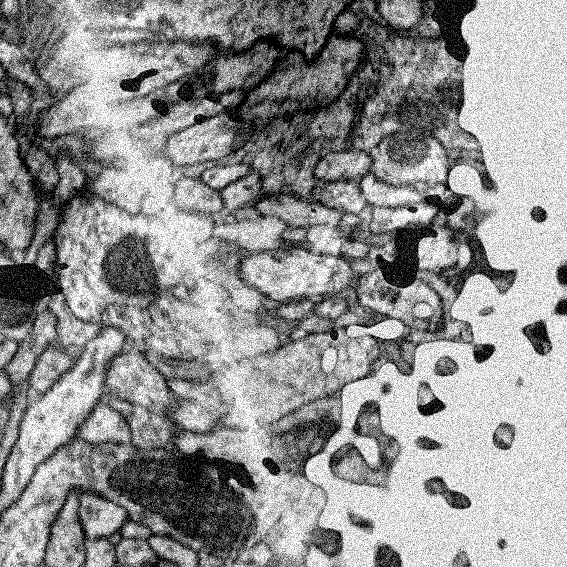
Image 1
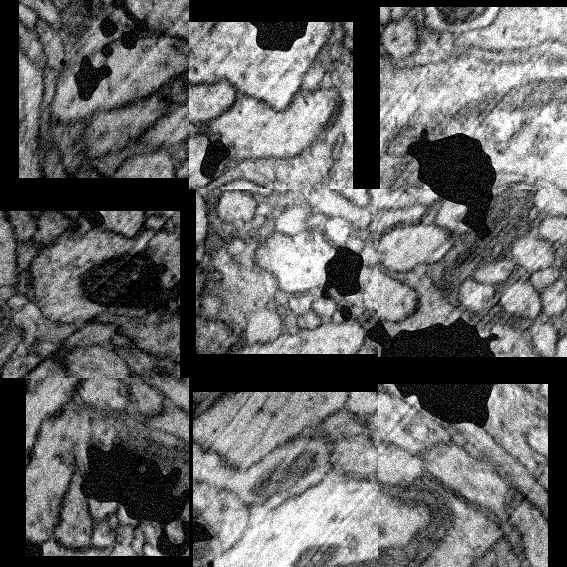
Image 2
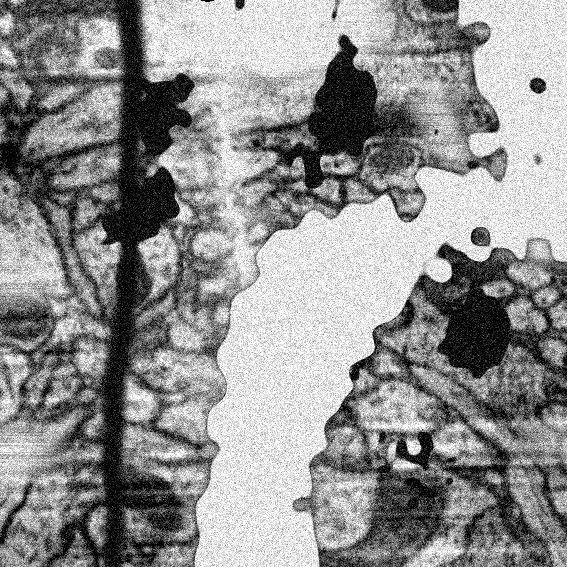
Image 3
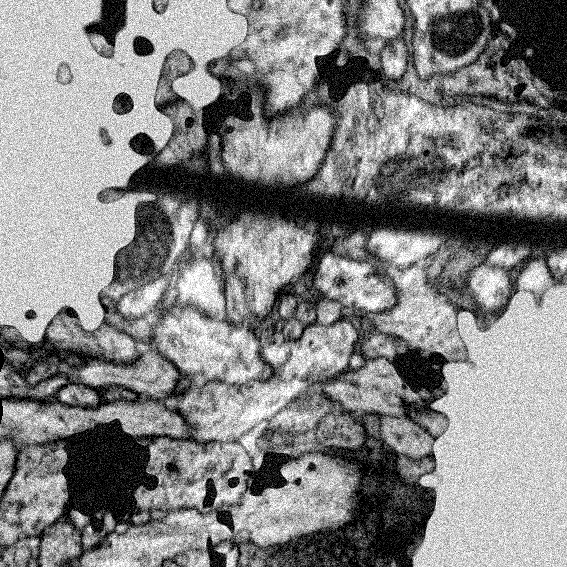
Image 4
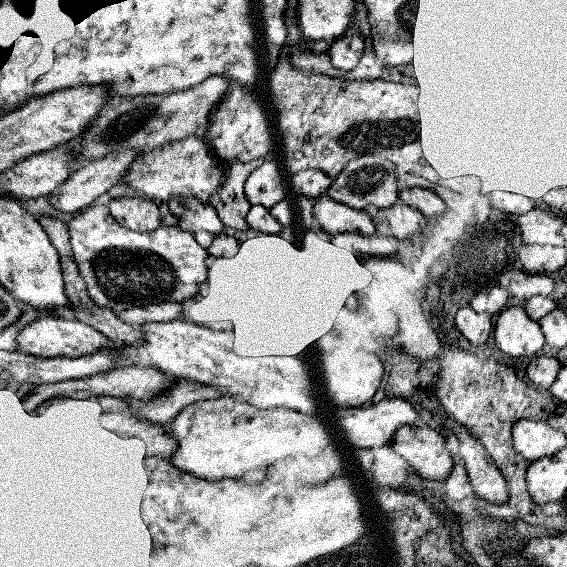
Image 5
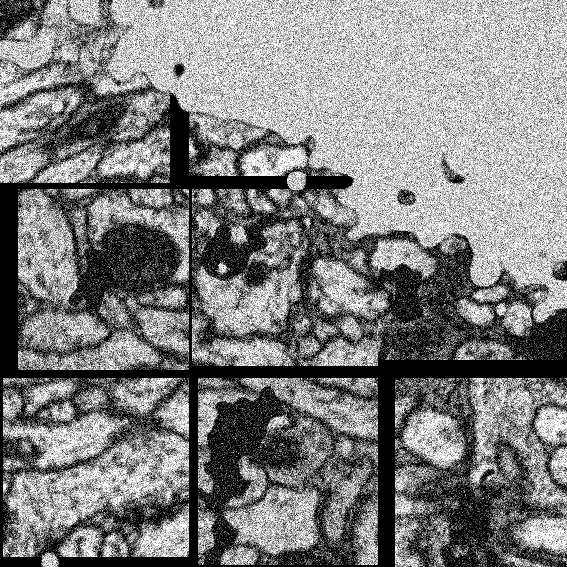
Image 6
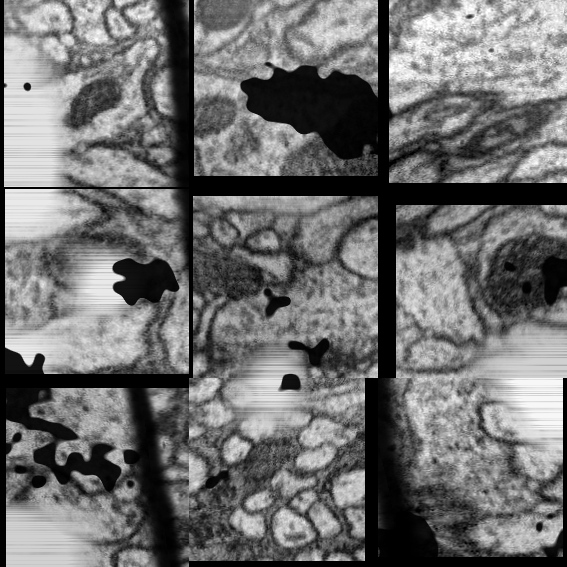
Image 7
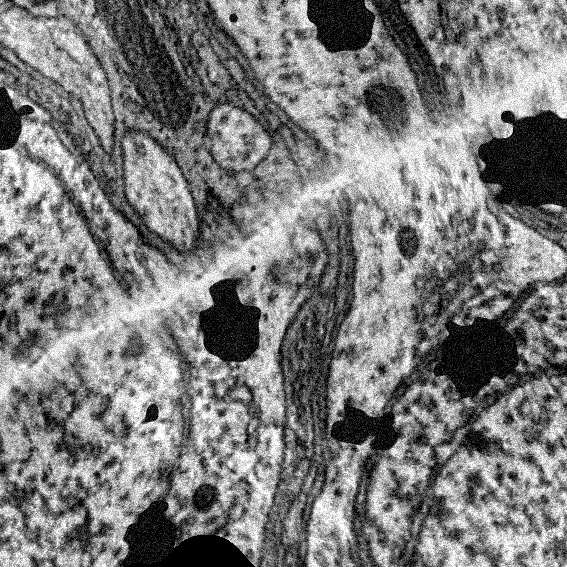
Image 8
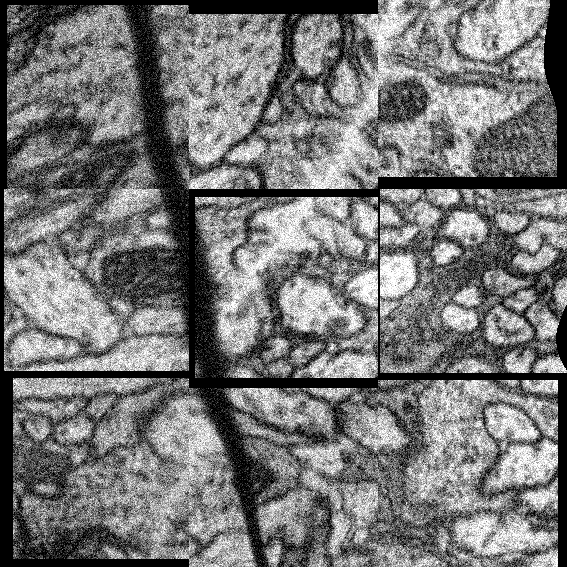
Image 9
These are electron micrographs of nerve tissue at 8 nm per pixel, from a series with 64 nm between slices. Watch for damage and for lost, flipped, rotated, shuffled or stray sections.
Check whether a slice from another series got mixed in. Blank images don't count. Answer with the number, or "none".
8

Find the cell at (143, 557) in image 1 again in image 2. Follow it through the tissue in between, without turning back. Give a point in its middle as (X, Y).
(125, 536)

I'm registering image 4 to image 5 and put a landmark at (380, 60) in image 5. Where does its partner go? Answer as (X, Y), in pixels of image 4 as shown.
(413, 79)

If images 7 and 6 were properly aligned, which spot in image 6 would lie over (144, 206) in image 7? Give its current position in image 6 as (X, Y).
(300, 411)

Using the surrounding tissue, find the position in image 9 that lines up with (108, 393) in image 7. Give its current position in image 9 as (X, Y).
(250, 42)

